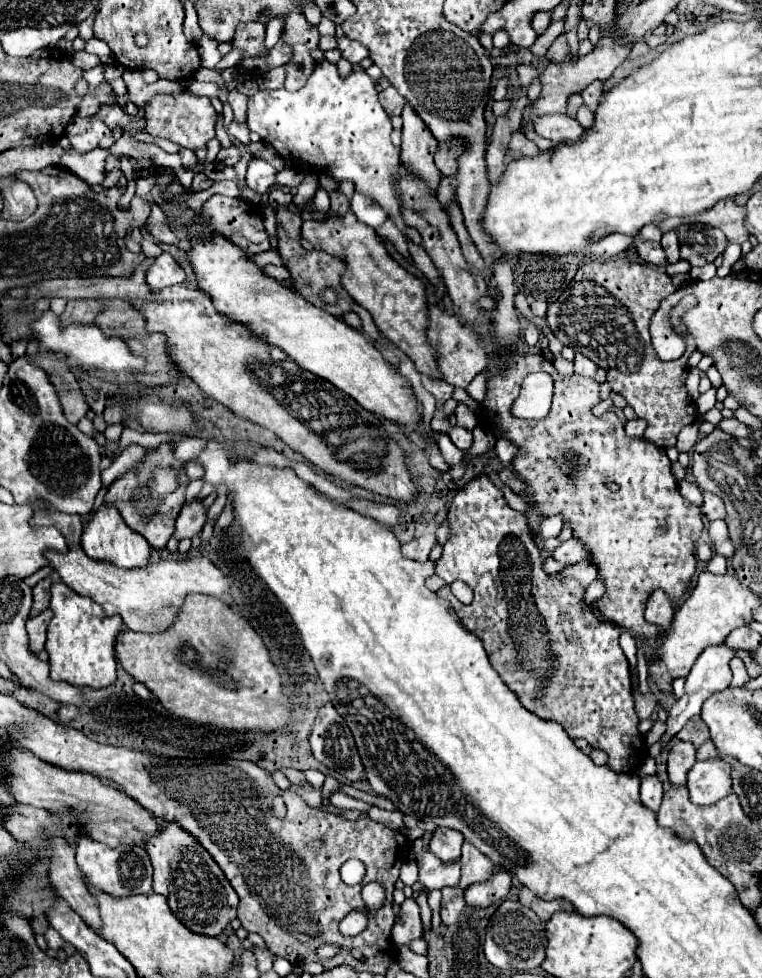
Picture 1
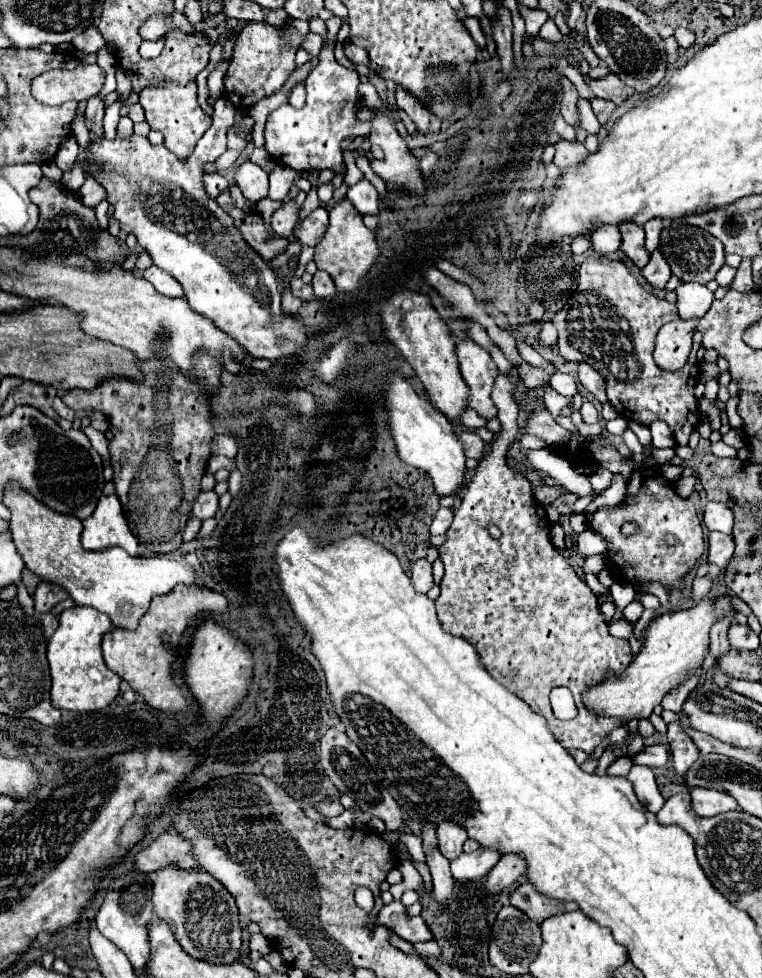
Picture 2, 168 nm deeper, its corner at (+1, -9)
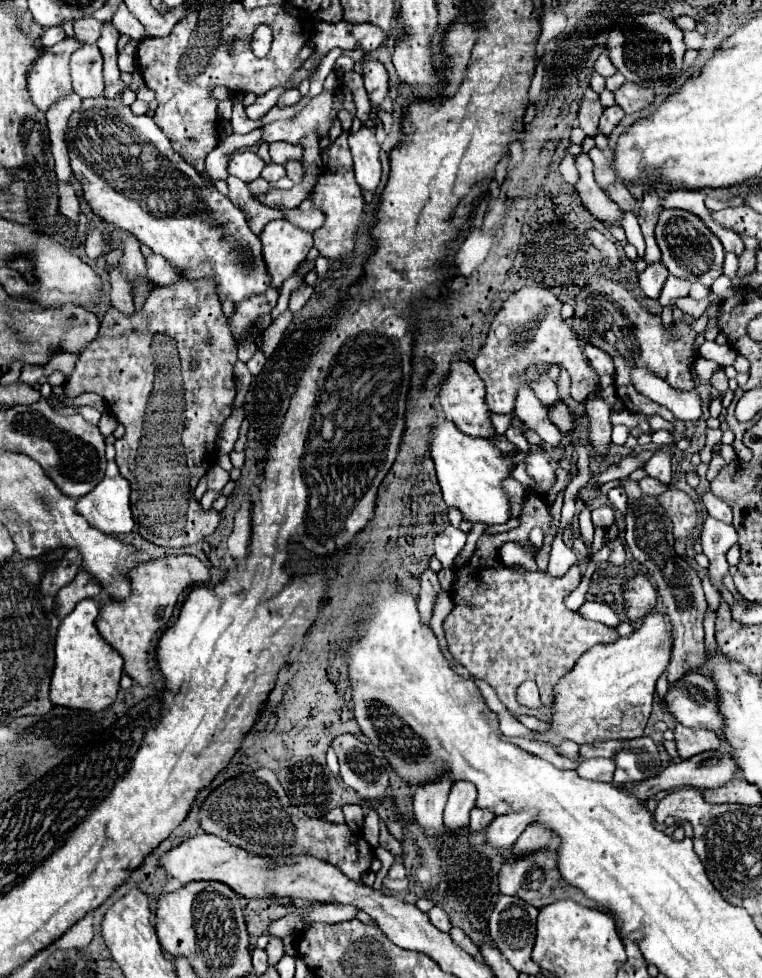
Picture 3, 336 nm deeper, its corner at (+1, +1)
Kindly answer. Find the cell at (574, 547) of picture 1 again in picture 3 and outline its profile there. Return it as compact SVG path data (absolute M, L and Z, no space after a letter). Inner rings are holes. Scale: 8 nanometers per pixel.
M600 506L592 512L592 522L594 526L602 526L602 528L608 528L614 524L614 512L610 506Z

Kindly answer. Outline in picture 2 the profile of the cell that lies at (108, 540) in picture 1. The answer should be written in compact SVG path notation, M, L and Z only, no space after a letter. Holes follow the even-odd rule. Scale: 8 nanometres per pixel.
M114 494L102 496L92 518L84 520L82 546L86 550L96 550L96 552L104 552L108 548L120 546L130 556L140 554L140 544L130 532L126 518L122 514L120 500Z

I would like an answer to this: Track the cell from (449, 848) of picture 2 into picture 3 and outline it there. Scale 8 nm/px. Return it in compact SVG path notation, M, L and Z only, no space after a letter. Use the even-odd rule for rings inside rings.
M464 780L454 782L444 810L444 824L448 828L468 826L470 810L474 808L474 802L476 802L476 786Z

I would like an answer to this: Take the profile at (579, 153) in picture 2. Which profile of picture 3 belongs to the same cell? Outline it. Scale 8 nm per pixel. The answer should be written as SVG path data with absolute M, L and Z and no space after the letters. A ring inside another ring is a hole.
M580 154L576 158L576 168L580 172L580 180L576 184L576 190L582 198L582 206L596 218L602 220L606 224L614 224L620 226L620 220L624 216L624 210L612 202L602 188L596 184L594 174L592 174L592 160L588 158L588 154Z

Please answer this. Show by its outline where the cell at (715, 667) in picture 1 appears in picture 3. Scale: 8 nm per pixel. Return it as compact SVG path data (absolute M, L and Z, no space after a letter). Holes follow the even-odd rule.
M706 518L702 528L702 548L710 560L708 572L716 588L718 588L718 582L722 582L722 576L728 572L726 552L730 550L730 546L736 544L736 540L738 540L738 534L734 526L718 522L714 518Z

